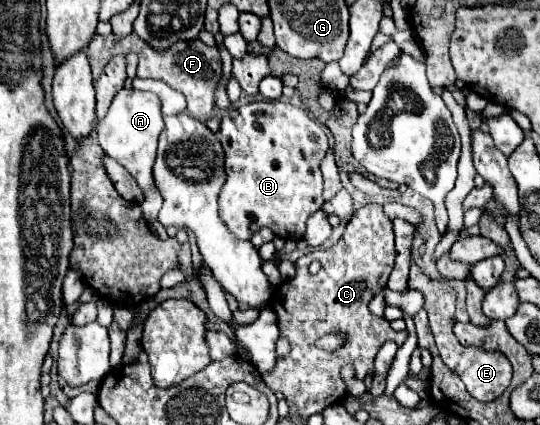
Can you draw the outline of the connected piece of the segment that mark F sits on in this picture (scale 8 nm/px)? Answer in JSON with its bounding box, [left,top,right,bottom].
[139,38,221,120]

